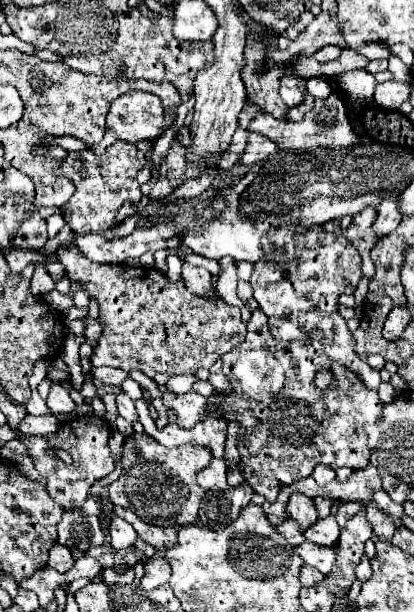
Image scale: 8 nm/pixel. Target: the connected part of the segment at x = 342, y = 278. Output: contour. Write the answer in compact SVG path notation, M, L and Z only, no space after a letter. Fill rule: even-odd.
M282 226L272 228L268 236L262 240L262 248L266 258L254 264L254 272L250 278L254 298L260 310L268 316L268 326L274 338L278 340L294 340L302 338L308 330L314 330L322 316L330 316L334 320L334 330L348 330L346 320L336 312L338 294L354 294L362 272L360 272L360 252L346 242L344 236L328 234L320 226L298 228L300 234L294 236L294 228ZM270 246L278 250L278 254L270 254ZM300 300L308 310L316 312L300 312Z

